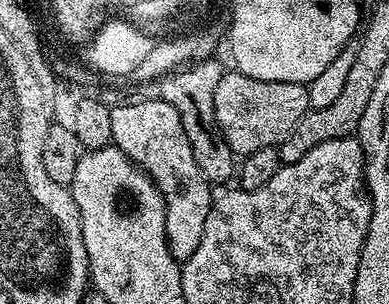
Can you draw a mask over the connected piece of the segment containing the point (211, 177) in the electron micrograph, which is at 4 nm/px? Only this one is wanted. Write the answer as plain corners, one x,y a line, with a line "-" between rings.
209,59
193,64
187,71
177,72
175,75
167,75
161,77
159,80
151,82
150,89
152,89
151,96
158,101
165,101
170,103
178,111
178,119
182,119
182,131
186,131
186,139
190,139
190,151
194,151
194,160
198,163
198,171
202,171
202,175
208,184
213,187
219,185
227,186
228,180
235,178
238,173
238,157
233,153
231,147
224,142
222,135
214,128
213,122
206,119
200,114
200,109
204,111
211,110
212,108
212,92
216,89
221,79
223,79
226,72
225,66
222,67
216,62
216,59

